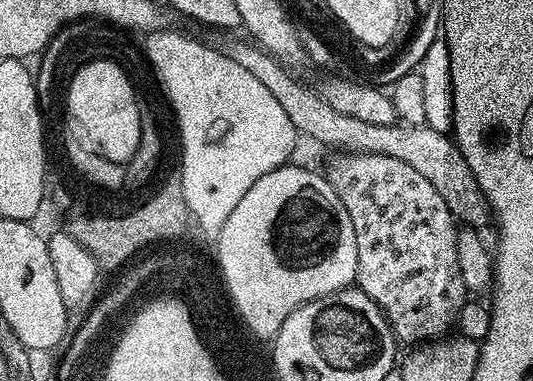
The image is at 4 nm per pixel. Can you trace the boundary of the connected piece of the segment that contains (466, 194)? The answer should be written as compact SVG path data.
M231 35L221 44L221 52L233 63L245 67L253 79L258 79L260 83L269 90L269 95L281 103L281 108L285 110L285 115L289 115L289 123L293 123L296 134L312 137L315 141L320 141L323 145L333 145L336 149L348 152L364 152L389 155L390 158L408 163L415 171L428 179L433 184L433 189L437 191L441 199L445 200L445 205L449 207L452 216L462 224L476 229L488 221L491 213L483 193L479 189L478 183L472 179L468 164L465 163L458 146L454 140L445 133L433 131L427 126L394 124L373 124L359 119L353 119L341 113L335 113L329 103L325 103L318 92L306 89L289 70L286 64L280 63L272 57L266 50L260 49L257 45L248 41L234 41Z

